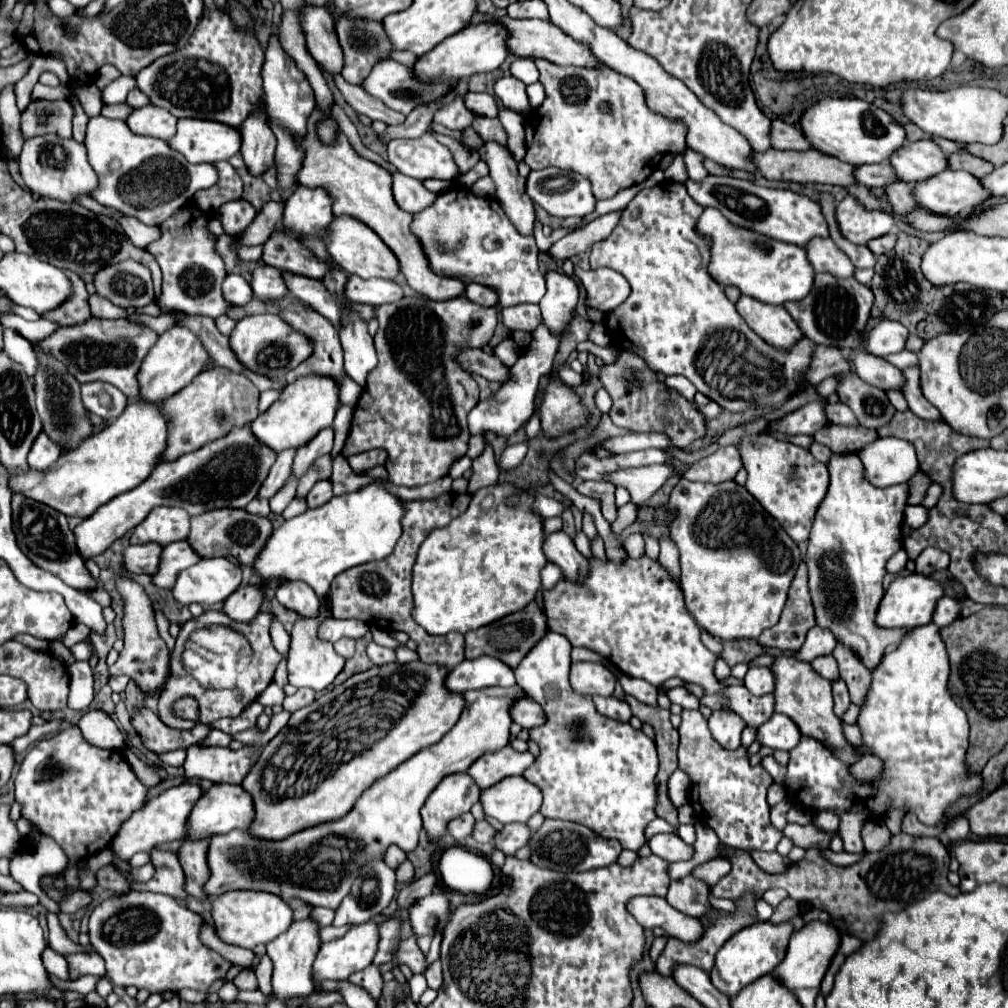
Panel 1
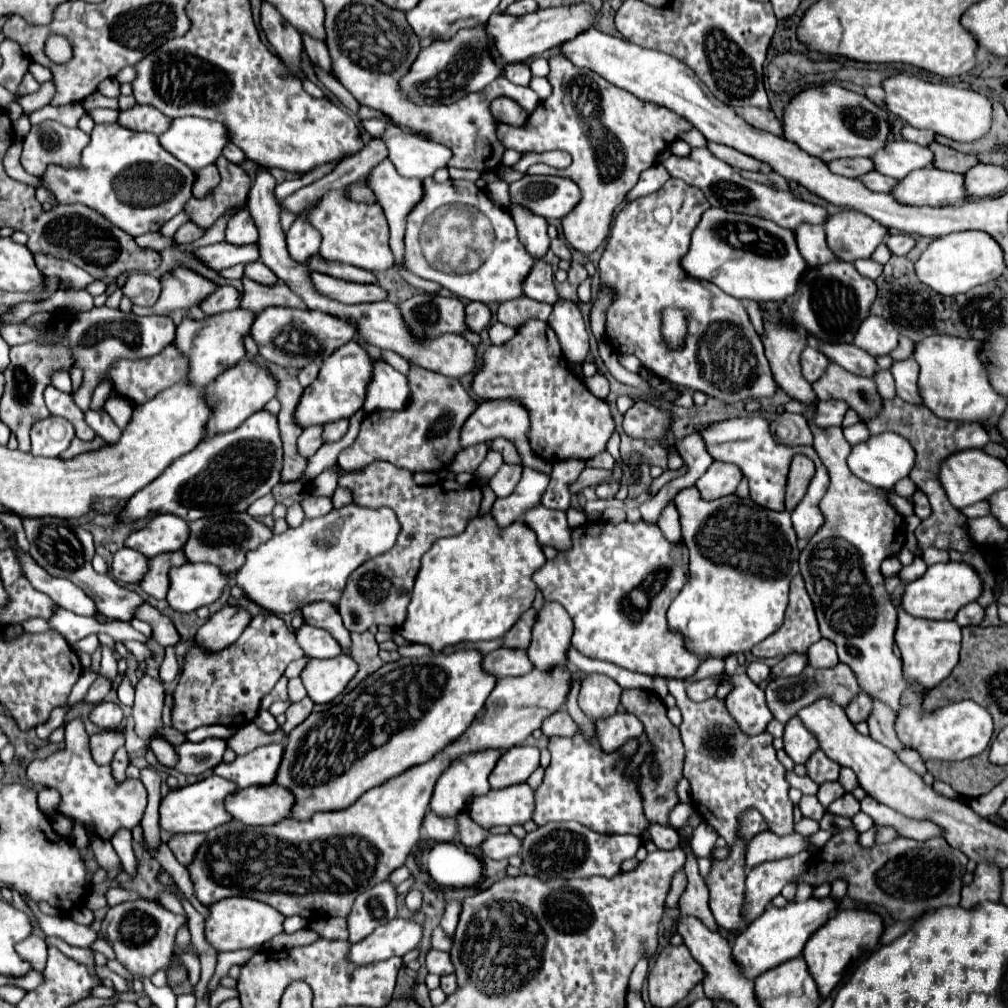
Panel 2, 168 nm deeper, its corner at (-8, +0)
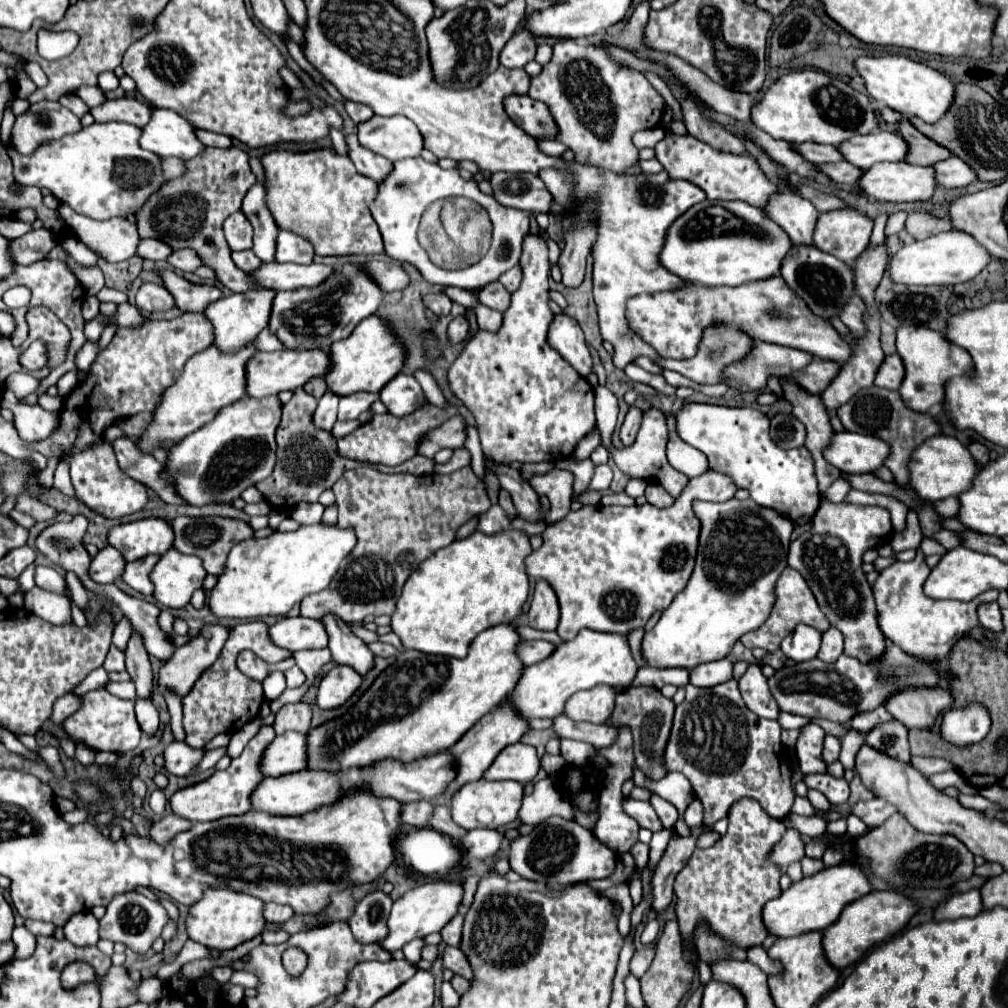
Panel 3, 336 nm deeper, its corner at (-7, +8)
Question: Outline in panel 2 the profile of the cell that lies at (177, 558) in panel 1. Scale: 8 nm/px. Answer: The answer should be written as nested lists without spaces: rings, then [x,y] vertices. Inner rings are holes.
[[[182,549],[180,551],[172,551],[172,553],[162,553],[162,555],[154,557],[150,561],[150,569],[148,569],[146,577],[140,583],[142,589],[148,595],[156,597],[156,599],[164,599],[168,589],[170,589],[170,577],[168,577],[170,569],[178,567],[178,565],[186,565],[186,563],[188,563],[188,559],[186,559]]]

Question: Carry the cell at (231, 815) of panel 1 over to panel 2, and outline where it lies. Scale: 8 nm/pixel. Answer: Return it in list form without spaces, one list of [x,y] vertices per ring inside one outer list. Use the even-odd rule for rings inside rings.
[[[260,785],[238,789],[238,793],[230,793],[224,799],[226,811],[232,819],[244,825],[272,825],[278,823],[290,813],[290,805],[294,799],[286,789],[278,789],[278,785]]]

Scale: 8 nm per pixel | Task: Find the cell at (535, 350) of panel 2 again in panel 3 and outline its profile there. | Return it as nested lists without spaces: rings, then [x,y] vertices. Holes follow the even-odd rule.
[[[529,235],[523,241],[521,255],[523,281],[521,287],[511,295],[511,305],[503,313],[499,331],[479,329],[465,345],[461,355],[453,361],[447,373],[451,393],[471,411],[477,423],[479,441],[483,455],[495,463],[539,463],[539,461],[561,461],[567,459],[579,439],[583,439],[595,427],[593,411],[593,387],[583,379],[561,355],[557,355],[547,343],[547,329],[553,321],[549,309],[549,259],[547,243],[543,237]]]

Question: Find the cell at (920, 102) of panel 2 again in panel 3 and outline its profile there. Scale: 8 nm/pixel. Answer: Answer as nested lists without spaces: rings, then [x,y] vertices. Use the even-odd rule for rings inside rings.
[[[883,55],[883,57],[859,57],[855,59],[855,69],[863,77],[867,93],[875,99],[901,113],[903,117],[915,115],[927,123],[941,119],[941,113],[953,103],[953,81],[943,73],[907,59],[903,55]]]

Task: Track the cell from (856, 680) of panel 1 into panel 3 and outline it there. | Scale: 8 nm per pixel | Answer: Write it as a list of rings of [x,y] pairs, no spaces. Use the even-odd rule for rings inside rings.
[[[891,721],[889,725],[877,725],[877,729],[873,729],[873,733],[865,737],[865,743],[903,763],[909,763],[911,759],[907,729],[899,721]]]

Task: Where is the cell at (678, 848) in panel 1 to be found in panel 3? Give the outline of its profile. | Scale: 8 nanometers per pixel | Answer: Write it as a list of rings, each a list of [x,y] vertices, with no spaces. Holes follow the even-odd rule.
[[[623,799],[623,811],[633,817],[639,827],[645,827],[649,831],[659,831],[663,829],[661,827],[661,821],[657,821],[657,815],[653,813],[653,807],[647,803],[647,801],[637,801],[637,799]]]

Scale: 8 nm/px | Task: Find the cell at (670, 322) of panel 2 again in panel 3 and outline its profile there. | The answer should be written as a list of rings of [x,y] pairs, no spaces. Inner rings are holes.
[[[773,275],[765,281],[751,281],[739,287],[701,287],[683,285],[675,291],[663,291],[653,295],[637,295],[627,301],[629,329],[651,345],[663,359],[689,359],[695,357],[701,341],[701,333],[713,325],[733,325],[747,333],[753,341],[767,341],[775,345],[793,347],[819,359],[845,363],[851,349],[843,337],[815,315],[781,275]]]

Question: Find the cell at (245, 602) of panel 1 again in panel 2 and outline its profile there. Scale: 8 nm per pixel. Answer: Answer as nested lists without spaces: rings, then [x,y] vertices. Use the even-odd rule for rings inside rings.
[[[226,605],[224,609],[214,613],[206,621],[206,625],[198,629],[194,641],[198,641],[198,645],[202,645],[202,649],[208,651],[224,649],[224,645],[230,645],[240,637],[250,619],[252,615],[248,613],[248,609]]]

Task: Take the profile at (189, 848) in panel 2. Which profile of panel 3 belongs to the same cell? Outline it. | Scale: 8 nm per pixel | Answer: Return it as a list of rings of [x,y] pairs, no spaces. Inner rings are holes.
[[[165,815],[161,817],[159,821],[153,821],[151,823],[151,829],[149,829],[149,835],[153,841],[165,845],[167,841],[171,841],[177,833],[181,833],[183,829],[189,829],[191,823],[185,821],[183,817],[177,817],[177,815]]]

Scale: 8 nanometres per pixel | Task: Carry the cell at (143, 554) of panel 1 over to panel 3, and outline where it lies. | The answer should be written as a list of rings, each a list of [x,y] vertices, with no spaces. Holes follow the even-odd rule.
[[[105,547],[91,561],[89,577],[99,585],[107,585],[121,577],[121,569],[125,569],[125,561],[121,561],[121,555],[113,547]]]

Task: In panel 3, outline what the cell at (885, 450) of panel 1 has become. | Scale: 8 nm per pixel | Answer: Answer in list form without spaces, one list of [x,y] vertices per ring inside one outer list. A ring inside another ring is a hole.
[[[835,431],[823,457],[843,473],[871,473],[883,465],[889,455],[889,447],[877,437]]]

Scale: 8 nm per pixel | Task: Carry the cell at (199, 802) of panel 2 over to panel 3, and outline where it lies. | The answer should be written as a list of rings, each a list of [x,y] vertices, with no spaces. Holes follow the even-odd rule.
[[[261,725],[259,733],[247,743],[247,747],[243,749],[243,753],[231,761],[231,765],[225,771],[215,771],[209,779],[179,789],[173,797],[171,797],[171,809],[173,813],[177,813],[179,817],[185,817],[189,821],[215,821],[221,817],[229,817],[229,815],[245,815],[247,811],[251,811],[251,793],[255,791],[255,787],[265,779],[265,775],[261,773],[261,759],[263,753],[267,749],[267,745],[275,739],[275,731],[271,725]]]

